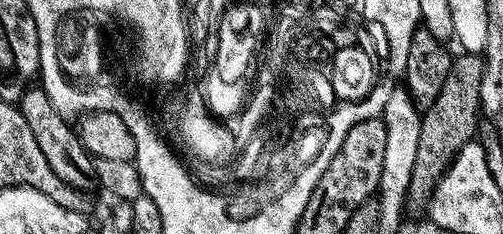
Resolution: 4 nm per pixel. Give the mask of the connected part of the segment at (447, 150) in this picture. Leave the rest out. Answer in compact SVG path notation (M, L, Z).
M460 52L452 60L449 75L441 86L441 95L433 99L433 107L422 110L421 135L417 139L417 163L413 163L413 175L407 188L406 208L422 210L431 199L431 192L453 159L470 141L476 140L481 122L481 75L483 58L477 53Z

